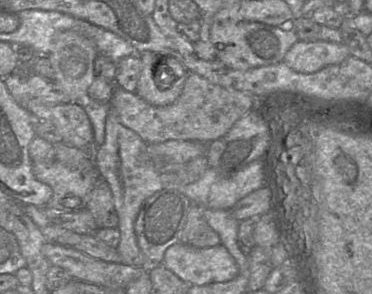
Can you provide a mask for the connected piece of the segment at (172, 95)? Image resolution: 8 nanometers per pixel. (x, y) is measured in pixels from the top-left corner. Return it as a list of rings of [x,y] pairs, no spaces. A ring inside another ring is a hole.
[[[150,51],[139,53],[139,57],[142,69],[136,87],[137,95],[153,106],[172,104],[181,94],[189,72],[185,70],[183,75],[175,76],[162,61],[160,63],[159,56]],[[156,73],[163,77],[158,77]]]

